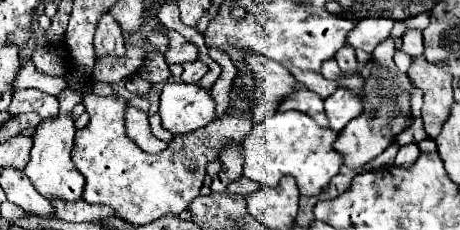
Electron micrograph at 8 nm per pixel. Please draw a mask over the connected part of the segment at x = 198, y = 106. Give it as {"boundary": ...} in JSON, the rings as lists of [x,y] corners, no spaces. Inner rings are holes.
{"boundary":[[[168,82],[160,94],[162,126],[172,134],[192,132],[216,118],[216,102],[208,90],[198,84]]]}

